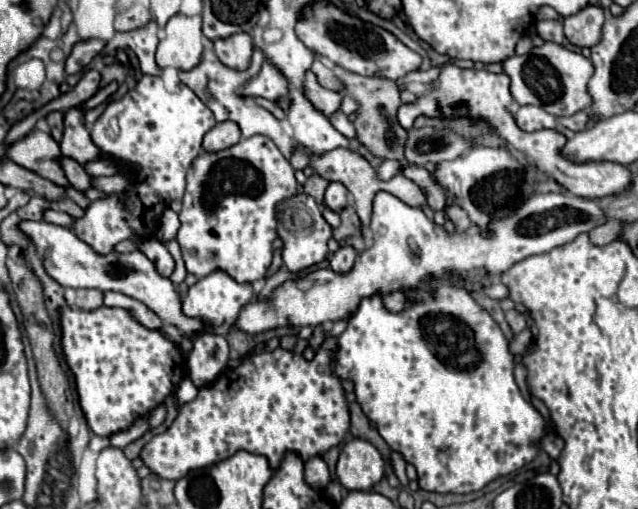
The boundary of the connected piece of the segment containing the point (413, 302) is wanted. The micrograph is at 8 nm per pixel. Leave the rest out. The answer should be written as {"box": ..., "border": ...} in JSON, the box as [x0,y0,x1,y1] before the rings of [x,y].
{"box":[336,283,552,493],"border":[[[440,283],[438,287],[432,287],[432,289],[428,289],[428,287],[404,289],[404,297],[406,297],[408,305],[406,305],[406,309],[402,309],[398,313],[392,313],[384,307],[382,293],[374,293],[370,297],[360,299],[356,313],[352,313],[352,317],[348,319],[346,331],[338,337],[338,353],[336,353],[336,375],[340,379],[354,381],[354,393],[358,397],[362,411],[366,413],[368,419],[372,419],[376,423],[376,429],[378,429],[380,437],[386,441],[386,445],[392,451],[398,451],[406,463],[412,463],[416,467],[420,489],[432,491],[432,493],[480,491],[490,481],[504,477],[504,475],[520,469],[522,465],[530,463],[538,455],[538,449],[540,449],[538,443],[542,441],[542,437],[548,435],[548,431],[552,431],[552,425],[530,405],[530,401],[526,401],[522,397],[522,393],[514,381],[514,355],[510,353],[508,339],[504,337],[504,333],[500,331],[496,321],[490,317],[490,313],[484,307],[480,307],[470,297],[470,293],[466,289],[456,289],[446,283]]]}

